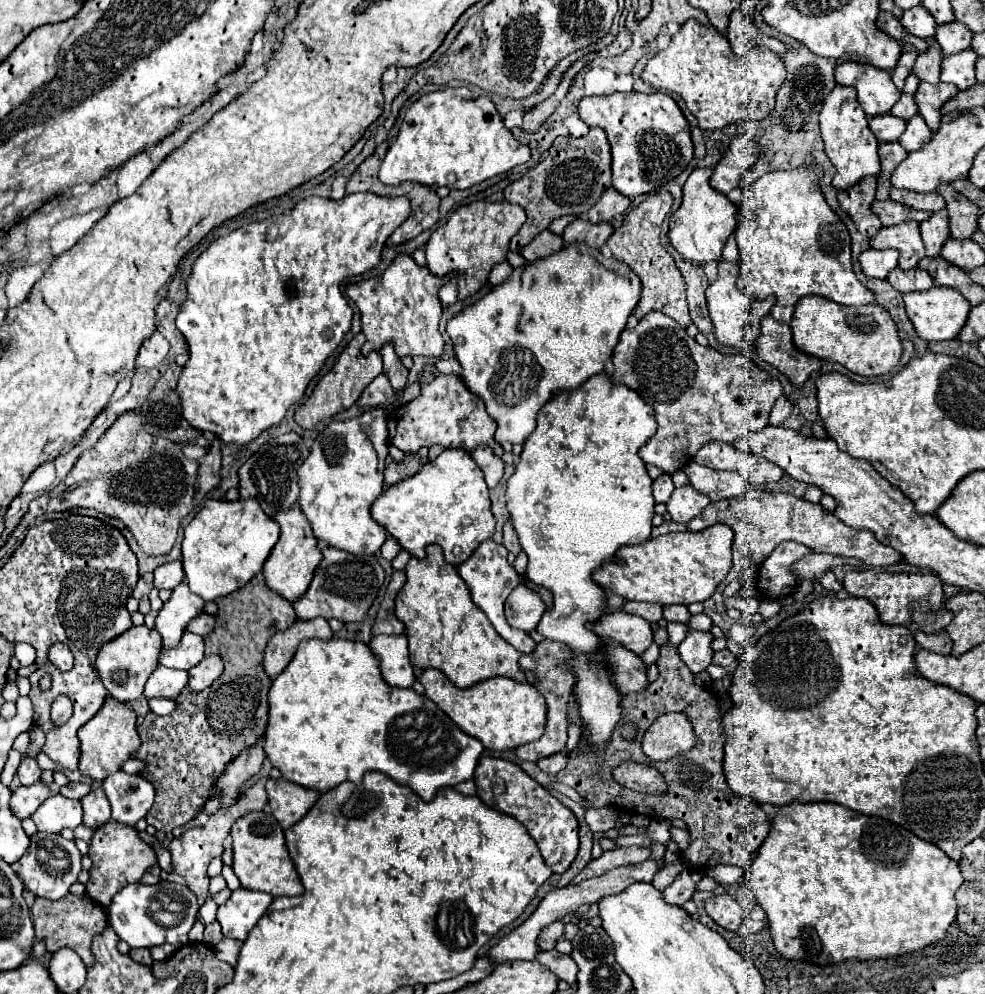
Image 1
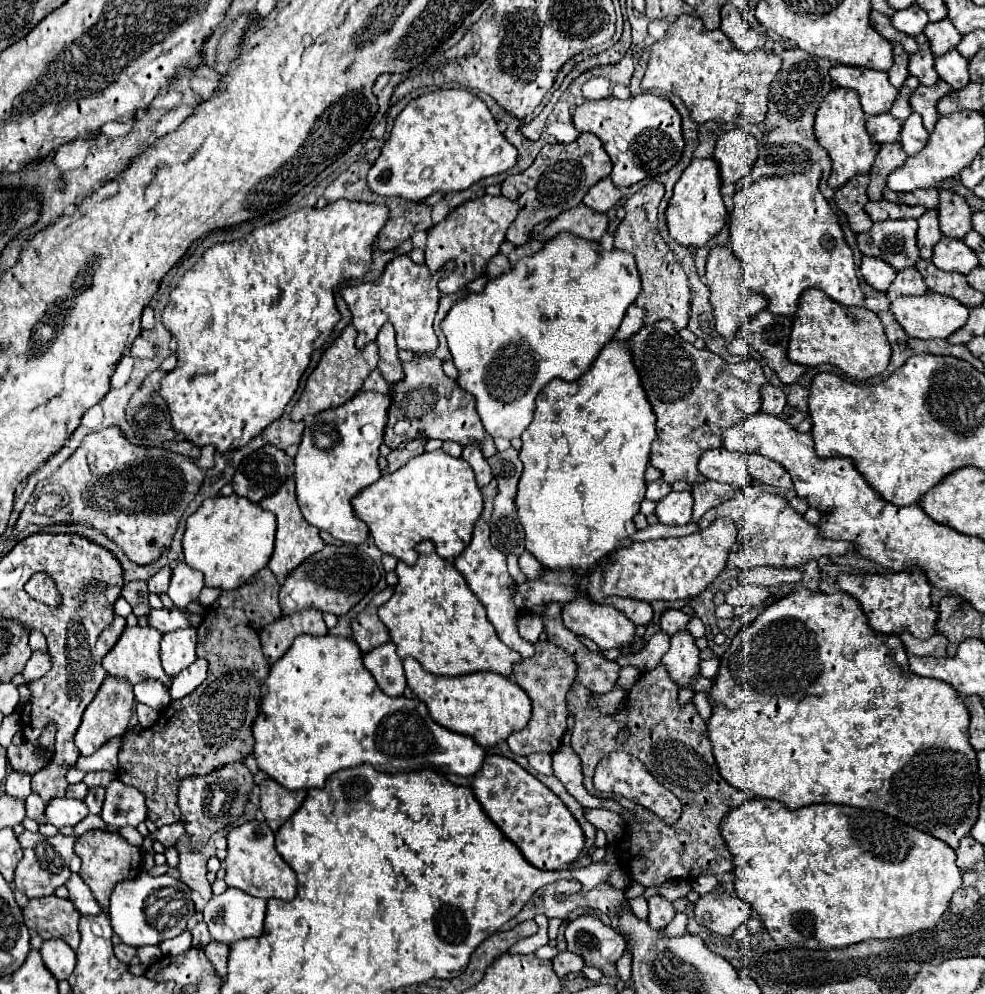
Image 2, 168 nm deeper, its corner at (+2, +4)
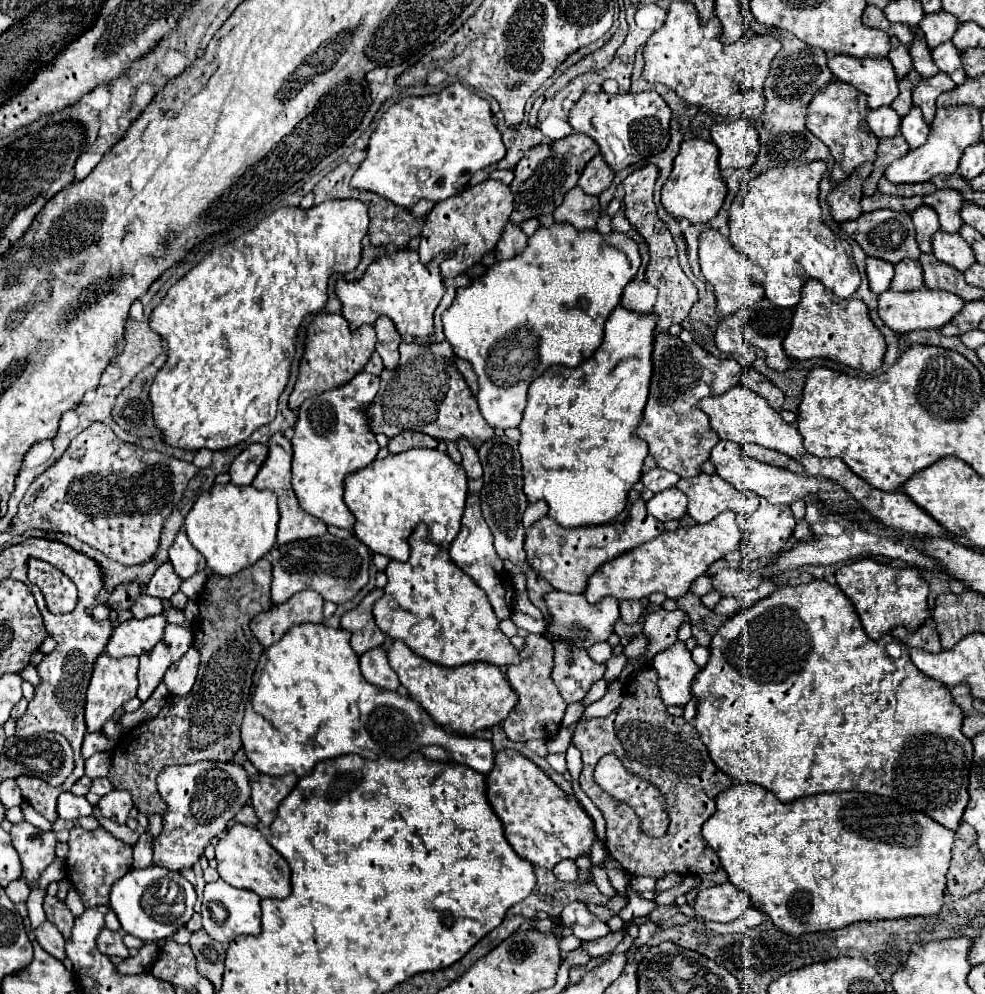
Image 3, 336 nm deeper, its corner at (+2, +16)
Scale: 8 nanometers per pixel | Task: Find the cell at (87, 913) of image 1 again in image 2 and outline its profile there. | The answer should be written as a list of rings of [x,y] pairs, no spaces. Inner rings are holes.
[[[33,898],[23,908],[23,916],[27,922],[27,928],[37,930],[37,934],[45,940],[49,938],[61,938],[65,940],[73,950],[79,946],[79,920],[81,912],[75,908],[75,904],[69,898]]]

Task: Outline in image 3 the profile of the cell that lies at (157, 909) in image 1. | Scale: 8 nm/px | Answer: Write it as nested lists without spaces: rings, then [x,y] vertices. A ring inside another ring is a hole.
[[[149,866],[143,870],[131,870],[121,880],[113,884],[109,906],[115,910],[121,928],[143,940],[157,942],[167,940],[177,928],[185,926],[193,916],[195,904],[195,888],[189,880],[185,880],[179,872],[169,872],[167,868]]]

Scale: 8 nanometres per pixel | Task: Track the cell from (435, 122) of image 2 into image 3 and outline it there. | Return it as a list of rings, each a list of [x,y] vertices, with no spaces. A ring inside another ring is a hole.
[[[455,82],[433,96],[403,98],[381,116],[375,132],[369,138],[367,156],[351,178],[351,188],[369,190],[401,208],[411,208],[421,198],[431,202],[443,202],[457,194],[457,188],[465,186],[477,170],[499,162],[503,156],[505,146],[501,142],[501,134],[493,124],[489,102],[473,94],[463,84]]]

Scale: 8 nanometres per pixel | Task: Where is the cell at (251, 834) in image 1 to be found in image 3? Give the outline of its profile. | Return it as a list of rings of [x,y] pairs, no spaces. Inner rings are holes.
[[[235,824],[227,830],[225,838],[221,838],[215,846],[215,858],[217,858],[217,872],[219,876],[235,886],[255,892],[259,898],[287,898],[291,894],[291,868],[281,858],[269,842],[263,838],[263,834],[257,828],[249,828],[243,824]]]

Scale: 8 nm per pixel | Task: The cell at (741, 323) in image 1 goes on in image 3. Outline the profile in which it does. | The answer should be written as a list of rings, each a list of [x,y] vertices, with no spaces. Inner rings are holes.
[[[703,230],[699,236],[699,264],[701,272],[707,278],[707,282],[713,288],[713,294],[717,298],[717,308],[721,310],[723,316],[729,316],[737,312],[739,308],[747,308],[757,304],[765,294],[759,284],[753,282],[751,272],[749,272],[749,260],[737,252],[731,242],[721,236],[717,230]]]

